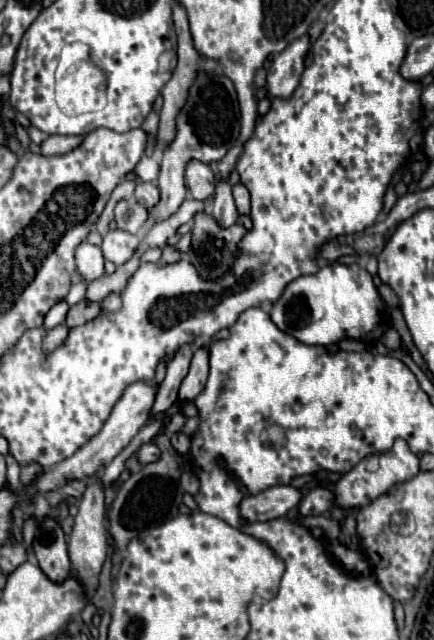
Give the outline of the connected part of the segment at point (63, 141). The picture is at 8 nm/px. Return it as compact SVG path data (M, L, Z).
M49 136L41 144L43 156L55 156L55 154L67 154L73 148L77 148L83 142L83 136Z

